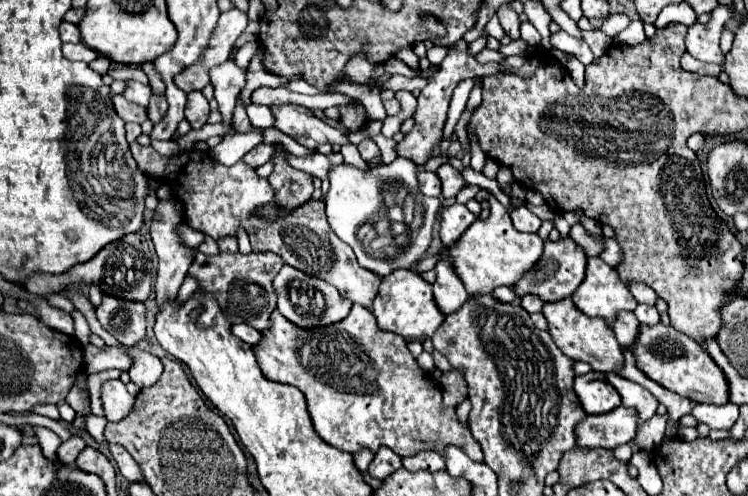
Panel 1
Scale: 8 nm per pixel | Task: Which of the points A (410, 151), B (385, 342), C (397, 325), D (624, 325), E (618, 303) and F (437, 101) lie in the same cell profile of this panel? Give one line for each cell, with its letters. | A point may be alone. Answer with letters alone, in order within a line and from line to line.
A F
B
C
D
E

